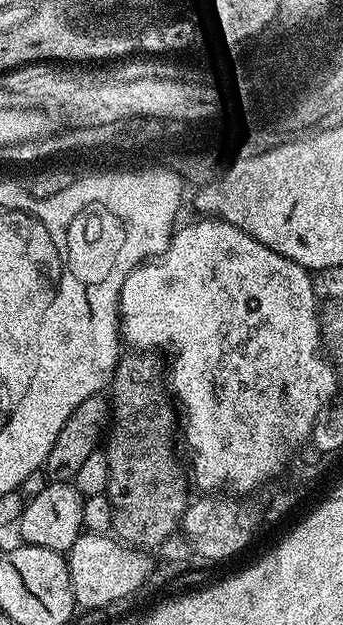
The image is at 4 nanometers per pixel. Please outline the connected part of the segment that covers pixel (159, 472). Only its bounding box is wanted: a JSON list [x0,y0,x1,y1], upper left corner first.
[105,351,189,551]

